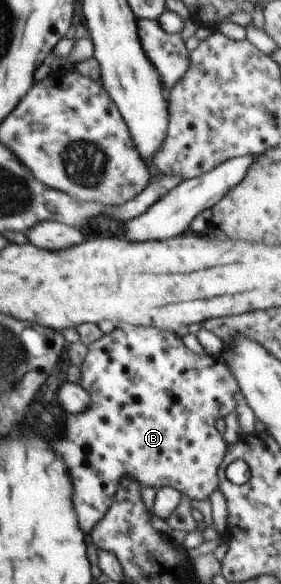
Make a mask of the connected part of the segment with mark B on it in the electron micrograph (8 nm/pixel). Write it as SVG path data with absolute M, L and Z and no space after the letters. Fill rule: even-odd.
M120 322L112 332L103 334L102 337L91 343L79 368L81 369L79 384L91 397L91 407L88 406L82 413L77 414L60 412L62 413L62 419L60 420L64 426L65 438L54 441L52 449L62 455L64 463L68 467L68 473L72 477L74 507L76 507L80 529L86 535L91 533L93 527L107 514L108 508L112 505L115 498L115 493L119 489L120 482L125 478L135 479L140 484L142 490L150 487L152 490L158 491L160 488L170 486L191 500L209 499L212 492L219 487L217 473L227 450L227 441L214 425L216 425L218 419L225 418L229 413L234 412L240 401L244 399L239 383L236 381L235 375L232 375L227 363L220 359L220 357L207 354L205 351L202 353L190 351L176 332L164 331L157 327L133 326L129 323Z

